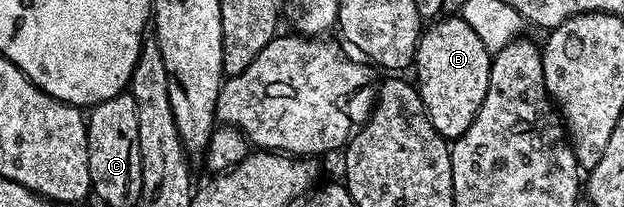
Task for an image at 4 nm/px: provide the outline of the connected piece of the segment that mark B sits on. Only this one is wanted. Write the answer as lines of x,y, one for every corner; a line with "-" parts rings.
445,16
434,21
430,26
433,27
430,30
428,27
417,41
415,85
421,93
421,99
425,105
425,115
431,120
435,132
439,132
439,136
443,139
456,140
459,136
463,136
463,132
467,132
467,128
471,128
471,124
483,104
483,96
487,96
491,52
485,47
483,40
479,40
479,36
475,36
471,24
467,24
460,16

